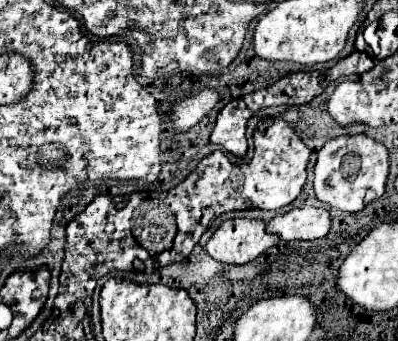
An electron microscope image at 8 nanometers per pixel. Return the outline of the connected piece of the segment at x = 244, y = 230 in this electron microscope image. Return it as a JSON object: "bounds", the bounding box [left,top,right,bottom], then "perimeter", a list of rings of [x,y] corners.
{"bounds":[206,219,280,265],"perimeter":[[[228,219],[210,237],[206,251],[216,261],[228,265],[246,265],[274,247],[280,237],[264,231],[264,221],[258,219]]]}

